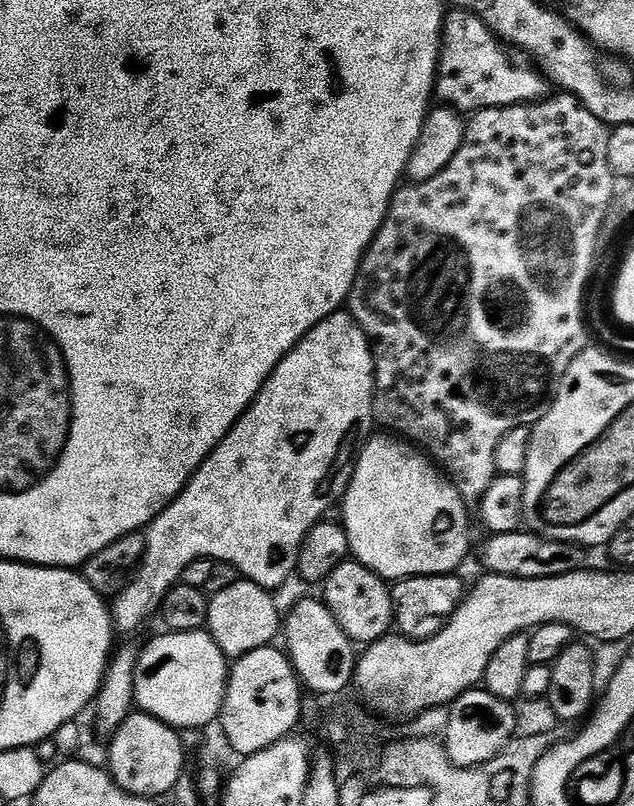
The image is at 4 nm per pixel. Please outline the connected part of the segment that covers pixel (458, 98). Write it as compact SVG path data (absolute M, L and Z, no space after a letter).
M449 11L444 17L435 99L461 114L475 114L482 108L535 104L545 99L550 92L549 81L531 63L515 60L504 41L475 12L463 11Z

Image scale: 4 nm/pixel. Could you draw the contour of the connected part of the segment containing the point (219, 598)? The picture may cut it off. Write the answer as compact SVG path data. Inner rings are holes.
M247 578L237 579L237 584L228 584L208 602L208 622L206 631L212 635L214 642L224 655L229 658L239 658L250 654L259 648L269 647L272 640L281 635L282 612L276 605L271 591L252 583Z

